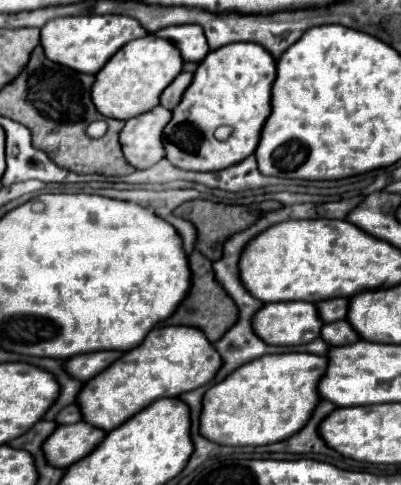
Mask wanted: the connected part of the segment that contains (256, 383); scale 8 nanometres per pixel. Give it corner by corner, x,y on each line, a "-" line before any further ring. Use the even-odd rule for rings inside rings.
302,352
262,356
252,364
244,364
204,394
200,432
208,440
226,446
264,446
298,434
322,400
318,384
326,368
326,356

